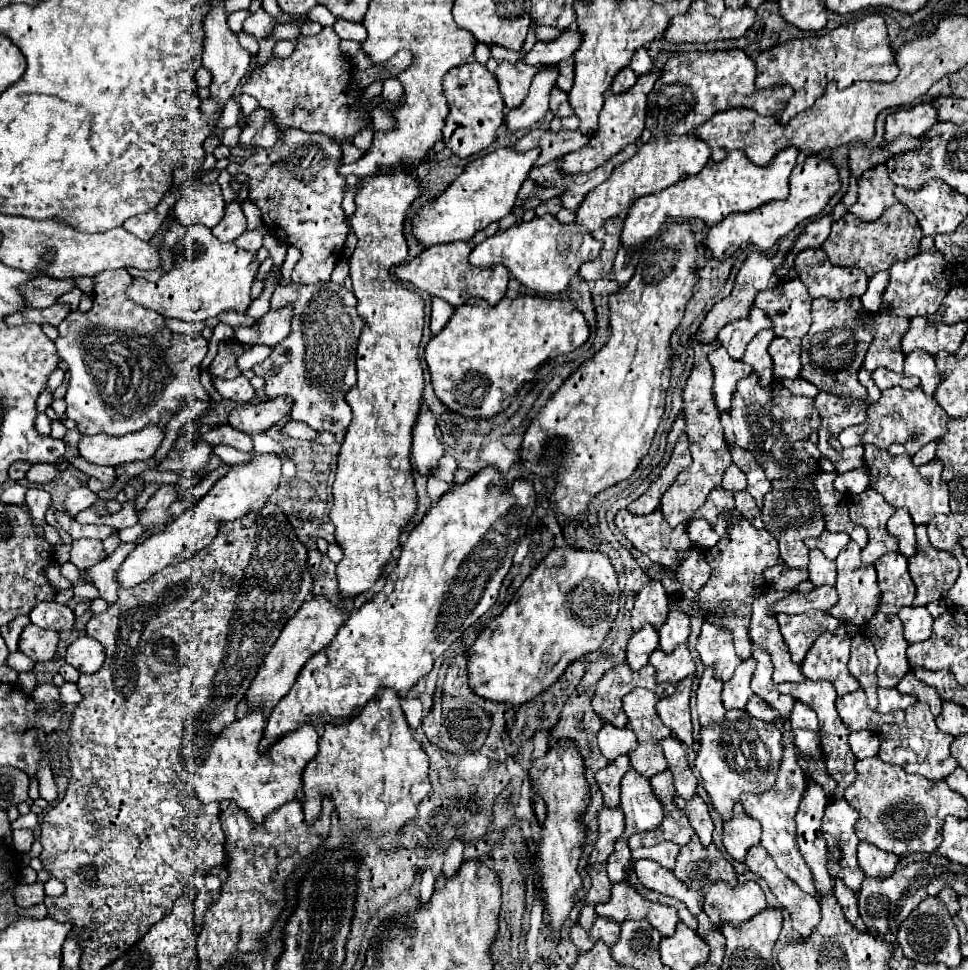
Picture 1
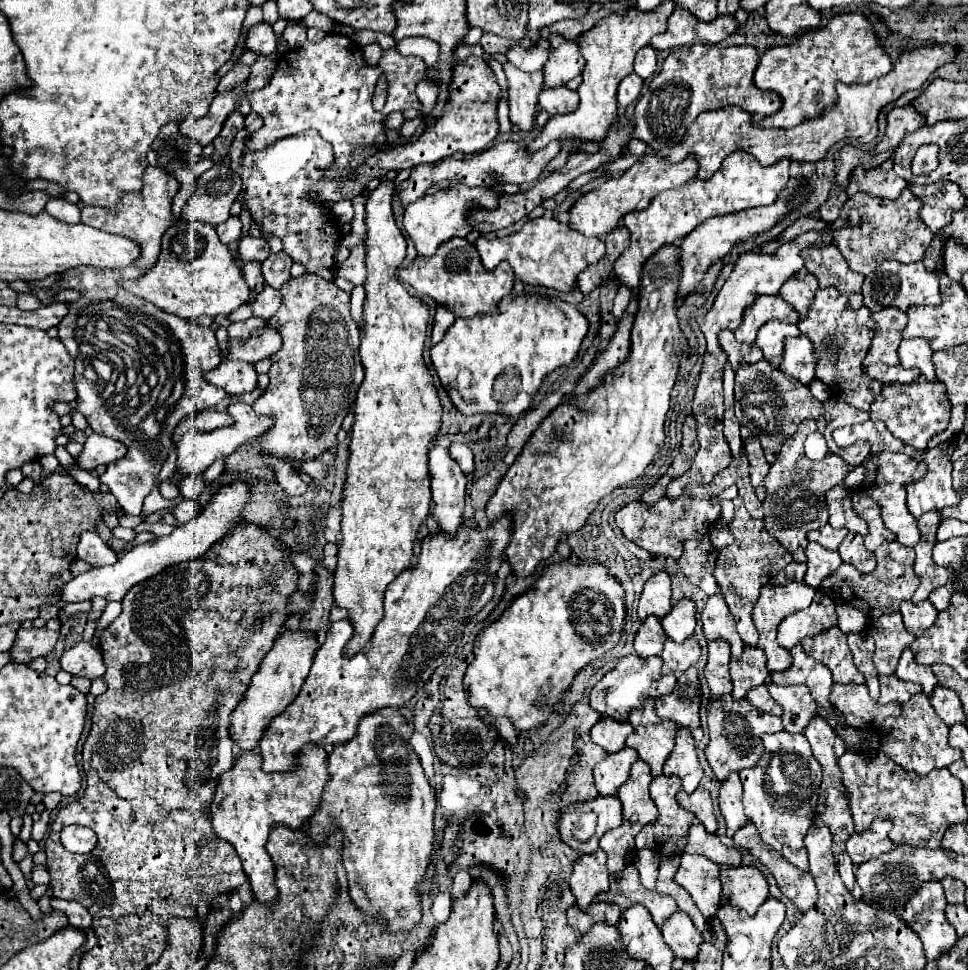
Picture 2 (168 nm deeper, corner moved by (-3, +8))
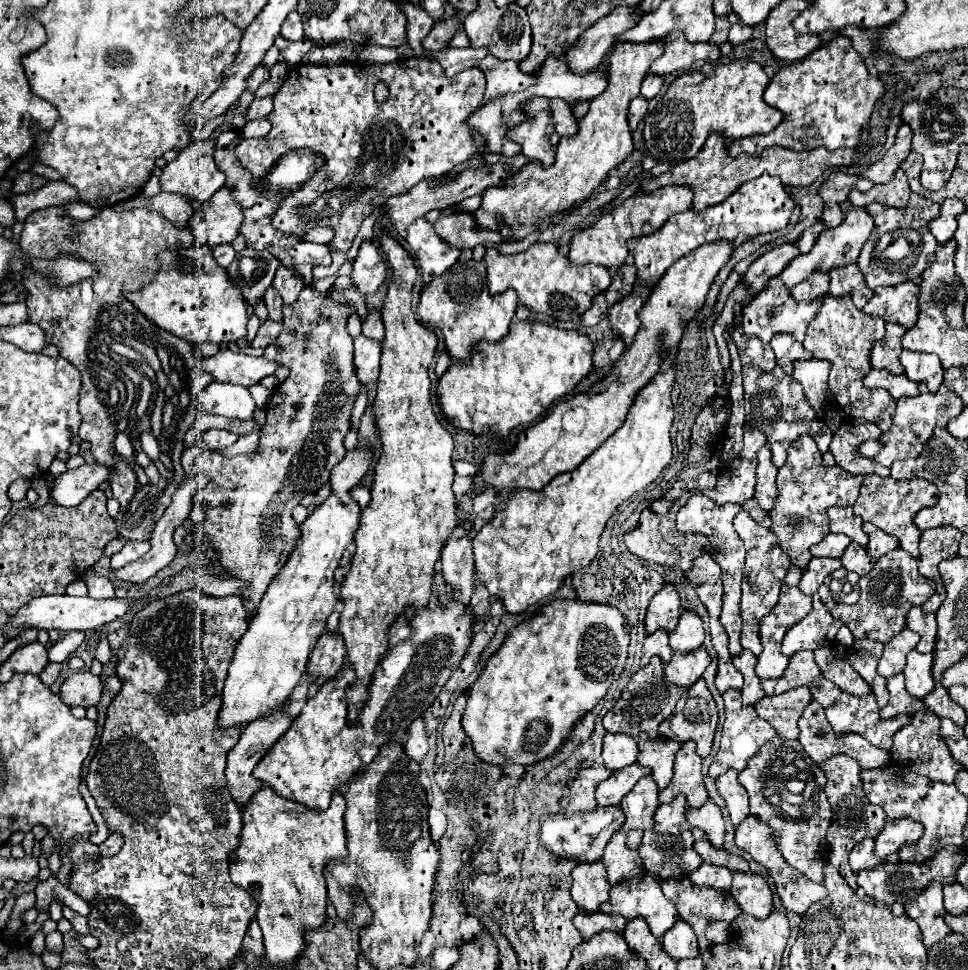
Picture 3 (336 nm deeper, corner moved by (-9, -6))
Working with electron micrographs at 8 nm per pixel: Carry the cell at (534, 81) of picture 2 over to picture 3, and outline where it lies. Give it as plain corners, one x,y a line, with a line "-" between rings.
528,99
522,105
522,113
528,115
526,121
508,129
508,137
520,143
522,153
530,161
542,161
544,167
554,163
554,147
550,143
550,135
554,133
552,113
548,99

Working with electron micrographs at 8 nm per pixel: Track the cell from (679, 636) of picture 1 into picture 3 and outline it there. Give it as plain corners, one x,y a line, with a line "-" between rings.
684,611
680,615
678,627
670,633
670,647
678,653
690,653
702,647
704,641
704,627
702,619
694,611

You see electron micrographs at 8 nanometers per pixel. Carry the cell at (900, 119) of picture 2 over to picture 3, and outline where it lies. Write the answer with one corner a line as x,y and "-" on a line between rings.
902,123
892,149
888,149
888,153
880,161
870,165
862,173
862,177
868,177
874,183
888,183
892,179
894,171
900,167
900,163
908,157
910,149
912,149
912,129
906,123

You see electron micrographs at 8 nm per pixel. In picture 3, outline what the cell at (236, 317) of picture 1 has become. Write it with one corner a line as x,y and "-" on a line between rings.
270,287
266,293
264,293
264,303
268,307
268,319
270,321
276,321
276,323
282,323
282,299
280,295
276,293
274,287

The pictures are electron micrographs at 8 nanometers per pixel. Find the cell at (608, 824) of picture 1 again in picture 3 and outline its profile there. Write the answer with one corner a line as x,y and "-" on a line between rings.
618,805
612,807
596,807
588,813
556,813
556,815
544,815
542,827
540,827
540,843
548,847
558,857
572,857
578,863
584,861
600,861
600,855
604,853
606,843
610,837
622,827
624,813

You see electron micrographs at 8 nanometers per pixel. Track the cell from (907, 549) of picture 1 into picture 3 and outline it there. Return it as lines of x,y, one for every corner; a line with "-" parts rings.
864,475
860,495
854,503
856,515
860,515
864,521
874,523
878,529
886,531
888,535
894,535
900,541
900,547
906,549
910,555
918,557
918,539
920,529
914,527
914,515
924,509
938,503
938,487
926,479
904,479
898,481
894,477
880,477
880,475

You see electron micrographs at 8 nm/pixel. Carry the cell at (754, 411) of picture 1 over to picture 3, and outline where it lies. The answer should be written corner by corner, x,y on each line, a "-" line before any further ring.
746,365
742,369
742,379
744,379
744,411
746,411
746,425
750,429
760,429
766,435
768,447
772,451
772,463
776,469
780,469
786,461
786,449
790,447
792,441
796,441
804,433
814,433
814,431
828,431
828,425
816,417
812,411
800,383
796,383
792,377
788,377
778,365
774,371
764,373
758,367

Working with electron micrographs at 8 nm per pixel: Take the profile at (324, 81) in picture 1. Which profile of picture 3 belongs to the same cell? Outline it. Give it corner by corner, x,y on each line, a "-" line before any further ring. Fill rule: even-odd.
398,59
388,65
362,65
362,63
338,63
338,65
296,65
284,85
274,95
274,109
268,115
272,123
272,131
266,139
242,139
236,147
234,155
252,175
262,177
286,151
290,149
312,149
326,157
322,167
322,187
302,187
284,203
280,203
280,211
274,215
274,225
292,235
304,235
312,227
334,227
336,235
330,243
340,251
348,251
356,233
360,231
360,223
372,213
372,209
384,203
388,197
406,193
418,181
428,177
444,175
452,171
452,167
480,155
484,151
484,137
468,125
468,117
482,107
482,97
486,89
486,77
478,67
466,69
458,73
458,77
448,79
442,73
442,67
436,61
426,59
-
392,71
410,71
410,115
408,111
396,107
380,107
370,99
370,91
378,81
388,79

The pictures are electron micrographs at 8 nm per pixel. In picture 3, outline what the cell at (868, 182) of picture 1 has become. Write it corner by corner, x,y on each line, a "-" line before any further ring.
902,169
896,171
894,179
890,183
884,183
884,185
874,185
870,191
862,193
858,189
852,189
848,199
854,203
854,205
860,205
860,207
866,207
870,203
882,203
886,207
904,207
910,199
910,187
908,187
908,181
906,181
906,175

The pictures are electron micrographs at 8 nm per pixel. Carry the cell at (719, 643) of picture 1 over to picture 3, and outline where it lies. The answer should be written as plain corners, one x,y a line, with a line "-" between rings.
692,495
688,503
678,511
678,531
680,533
706,533
712,543
712,559
722,567
722,583
724,583
724,605
720,615
720,625
726,629
730,637
730,653
736,657
740,655
740,581
742,581
742,569
744,569
744,543
734,531
734,517
742,511
742,505
738,503
726,503
718,505
706,495

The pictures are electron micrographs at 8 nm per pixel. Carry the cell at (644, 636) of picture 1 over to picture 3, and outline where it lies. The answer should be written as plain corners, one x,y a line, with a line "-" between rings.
656,631
646,637
644,649
642,649
642,665
648,665
648,661
658,655
662,663
668,663
672,659
672,649
668,645
668,631

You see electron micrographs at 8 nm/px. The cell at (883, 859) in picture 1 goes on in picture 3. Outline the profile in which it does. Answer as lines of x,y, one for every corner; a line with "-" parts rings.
862,839
850,851
850,867
852,867
854,873
858,873
862,869
872,869
872,867
876,867
880,863
884,863
884,859
876,857
874,839

